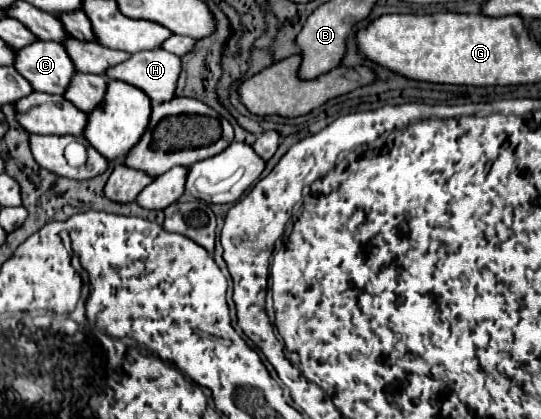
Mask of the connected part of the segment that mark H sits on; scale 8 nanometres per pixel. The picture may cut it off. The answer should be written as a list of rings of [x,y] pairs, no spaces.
[[[167,50],[135,52],[127,62],[107,70],[113,80],[123,80],[141,88],[153,104],[163,104],[175,98],[177,82],[181,76],[181,58]]]

